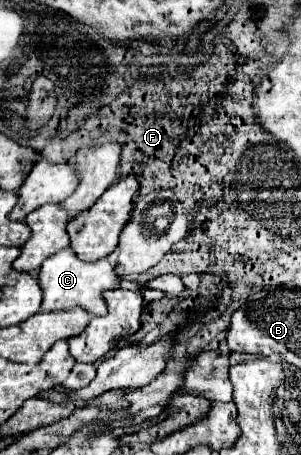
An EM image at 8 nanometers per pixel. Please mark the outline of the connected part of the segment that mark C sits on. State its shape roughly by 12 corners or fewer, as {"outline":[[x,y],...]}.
{"outline":[[63,248],[39,272],[41,310],[107,314],[103,292],[121,276],[107,258]]}

